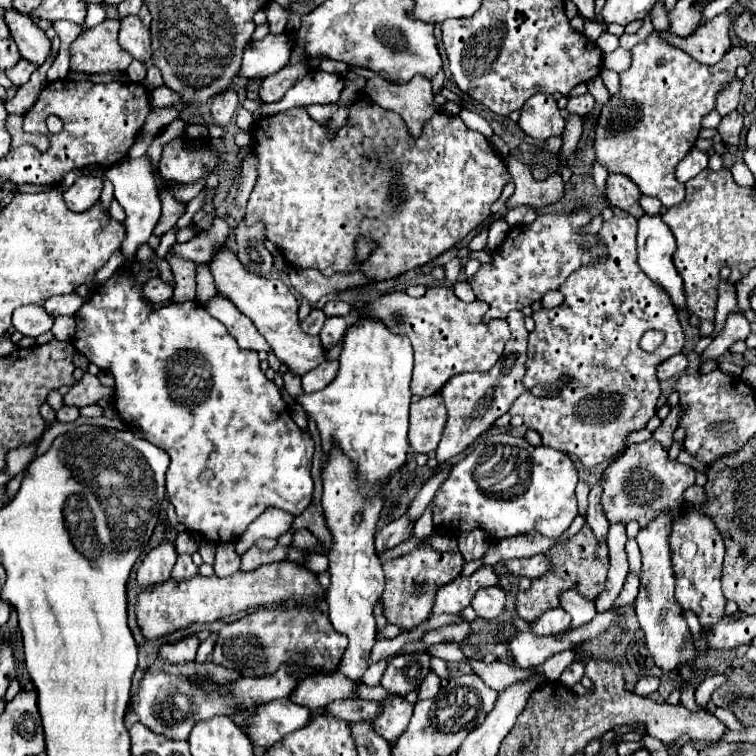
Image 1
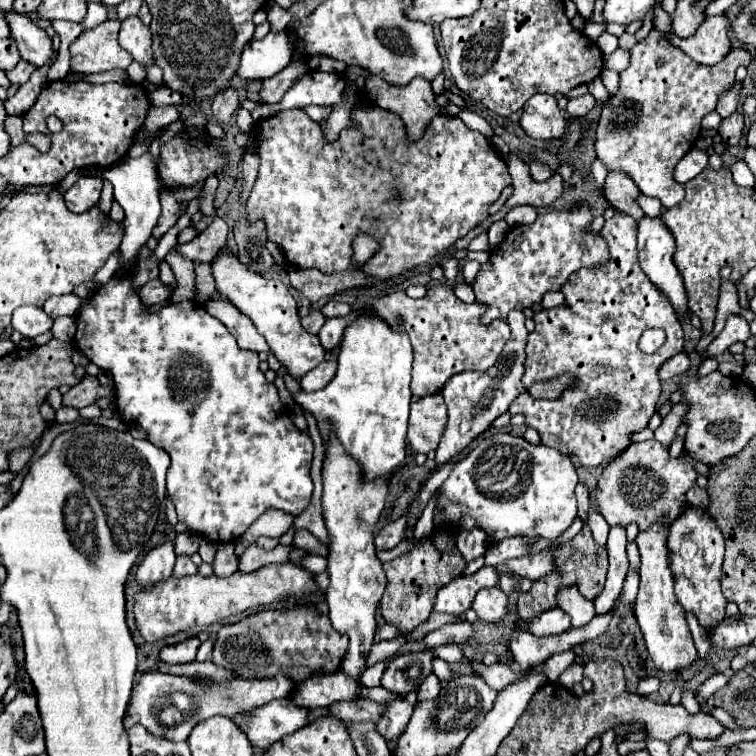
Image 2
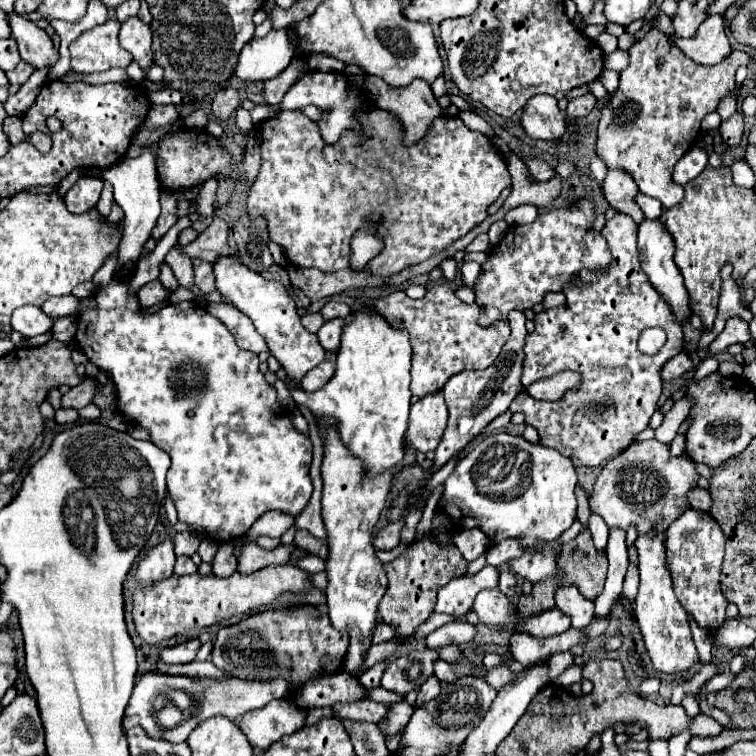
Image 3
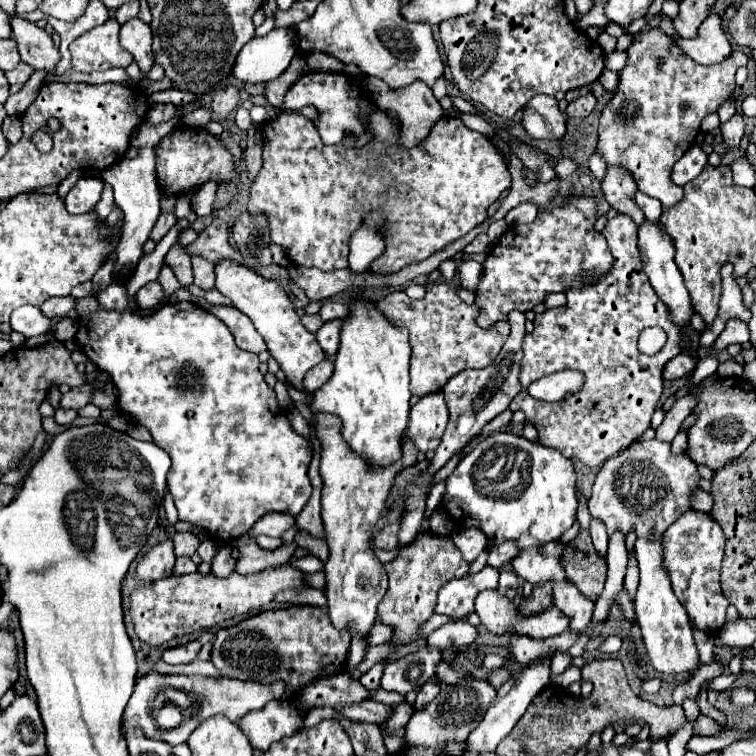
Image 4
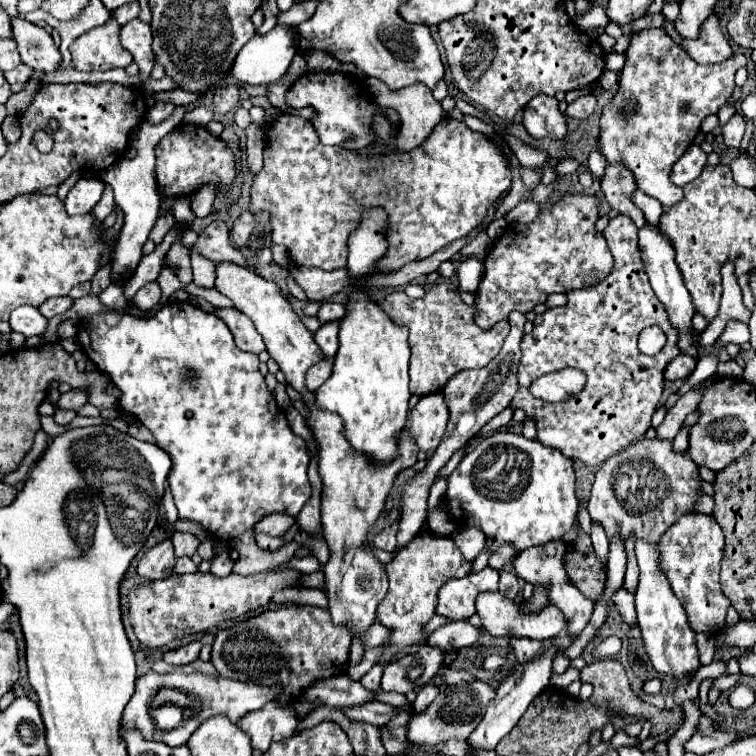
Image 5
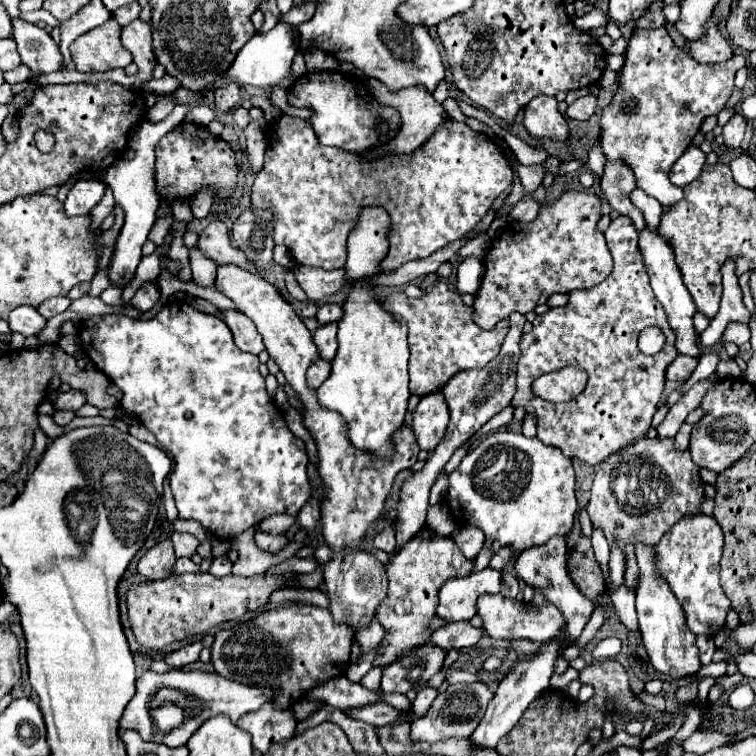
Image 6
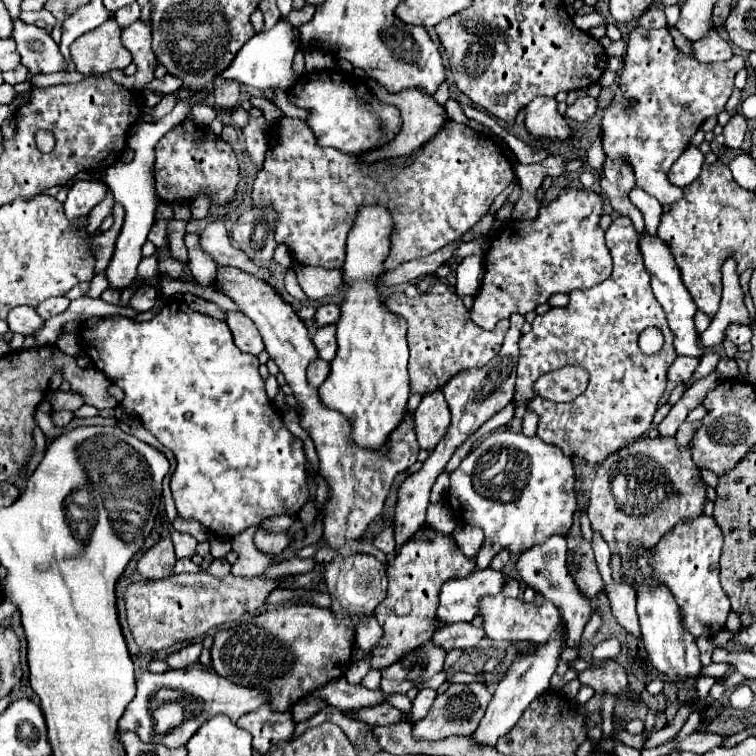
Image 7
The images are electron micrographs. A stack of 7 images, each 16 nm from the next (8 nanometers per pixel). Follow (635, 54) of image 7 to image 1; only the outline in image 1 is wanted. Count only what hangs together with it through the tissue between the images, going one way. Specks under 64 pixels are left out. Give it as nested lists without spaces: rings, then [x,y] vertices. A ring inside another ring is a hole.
[[[656,30],[644,42],[636,44],[630,52],[632,52],[632,64],[628,70],[620,72],[620,90],[602,106],[602,114],[598,118],[596,140],[594,140],[596,160],[602,162],[608,172],[626,174],[636,182],[642,194],[654,196],[666,208],[672,208],[684,200],[684,184],[680,184],[674,178],[676,164],[694,148],[694,142],[700,134],[700,120],[714,110],[716,96],[726,84],[734,80],[736,68],[740,64],[748,66],[748,62],[752,62],[752,52],[742,46],[730,48],[718,64],[706,66],[696,62],[684,50],[664,42],[660,38],[660,32]]]

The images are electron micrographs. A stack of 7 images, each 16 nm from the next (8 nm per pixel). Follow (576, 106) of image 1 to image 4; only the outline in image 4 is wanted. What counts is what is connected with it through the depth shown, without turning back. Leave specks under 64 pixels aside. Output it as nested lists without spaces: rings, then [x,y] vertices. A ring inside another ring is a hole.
[[[586,94],[586,96],[580,96],[580,98],[576,98],[574,102],[568,104],[566,116],[570,116],[570,118],[586,118],[594,108],[596,108],[596,96]]]

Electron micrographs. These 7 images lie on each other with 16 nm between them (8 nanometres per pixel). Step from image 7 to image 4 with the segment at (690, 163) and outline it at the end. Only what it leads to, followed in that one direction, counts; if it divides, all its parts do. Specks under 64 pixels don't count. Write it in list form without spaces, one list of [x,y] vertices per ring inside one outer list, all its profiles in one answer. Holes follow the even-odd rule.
[[[692,146],[688,148],[688,152],[674,164],[672,170],[672,182],[678,186],[688,184],[690,180],[694,180],[706,166],[706,154],[700,146]]]

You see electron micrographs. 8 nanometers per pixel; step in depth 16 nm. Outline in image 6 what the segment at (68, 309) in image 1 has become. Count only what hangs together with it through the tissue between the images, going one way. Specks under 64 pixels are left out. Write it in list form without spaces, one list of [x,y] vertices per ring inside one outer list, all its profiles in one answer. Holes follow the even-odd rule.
[[[62,296],[62,298],[44,300],[44,304],[40,304],[36,310],[38,310],[38,314],[40,314],[42,318],[46,318],[46,320],[48,320],[48,318],[52,318],[52,316],[56,316],[56,314],[64,312],[68,306],[70,306],[70,298]]]

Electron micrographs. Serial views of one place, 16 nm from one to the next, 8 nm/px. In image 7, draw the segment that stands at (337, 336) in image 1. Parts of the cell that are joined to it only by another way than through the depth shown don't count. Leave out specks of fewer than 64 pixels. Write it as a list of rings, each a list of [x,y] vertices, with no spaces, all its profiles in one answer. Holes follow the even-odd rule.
[[[330,324],[330,326],[318,328],[316,334],[312,336],[312,344],[316,346],[318,356],[330,362],[336,356],[336,326]]]

